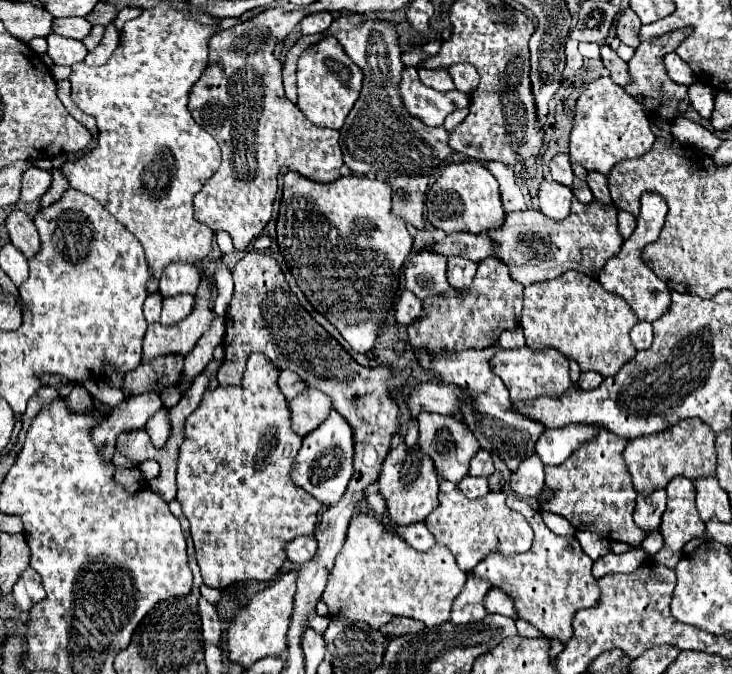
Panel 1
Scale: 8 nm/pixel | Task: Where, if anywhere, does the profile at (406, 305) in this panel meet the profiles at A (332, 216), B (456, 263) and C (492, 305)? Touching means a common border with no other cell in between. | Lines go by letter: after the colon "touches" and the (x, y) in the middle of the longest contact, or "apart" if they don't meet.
A: touches (398, 296)
B: apart
C: touches (419, 315)

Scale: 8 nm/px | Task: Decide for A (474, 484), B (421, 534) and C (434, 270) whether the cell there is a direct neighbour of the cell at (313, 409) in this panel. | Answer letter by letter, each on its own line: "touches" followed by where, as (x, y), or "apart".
A: apart
B: apart
C: apart

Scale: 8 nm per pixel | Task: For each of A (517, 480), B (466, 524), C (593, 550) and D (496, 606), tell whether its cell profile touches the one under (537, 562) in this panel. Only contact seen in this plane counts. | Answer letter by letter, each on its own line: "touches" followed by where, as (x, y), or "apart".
A: touches (522, 497)
B: touches (516, 552)
C: touches (583, 549)
D: touches (510, 595)

